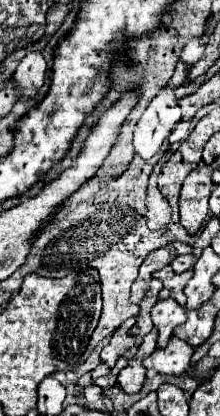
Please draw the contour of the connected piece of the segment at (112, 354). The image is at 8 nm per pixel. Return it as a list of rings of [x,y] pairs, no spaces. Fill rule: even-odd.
[[[131,317],[131,319],[127,319],[115,333],[113,333],[113,337],[111,337],[111,341],[103,347],[103,351],[101,351],[101,361],[103,363],[107,363],[109,367],[115,367],[115,363],[117,363],[117,359],[127,351],[127,349],[131,349],[133,345],[135,345],[135,337],[131,335],[131,327],[135,325],[135,319]]]

